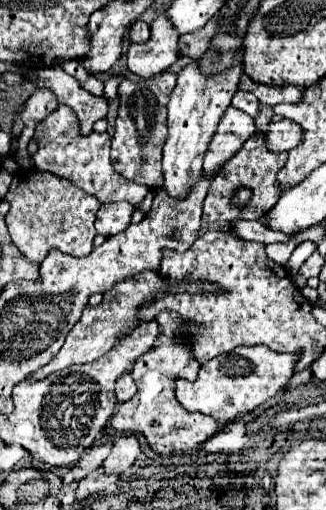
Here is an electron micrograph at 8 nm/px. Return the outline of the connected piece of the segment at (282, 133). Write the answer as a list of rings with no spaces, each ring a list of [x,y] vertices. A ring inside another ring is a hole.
[[[279,120],[279,122],[269,122],[265,134],[265,146],[271,152],[289,152],[301,142],[303,130],[291,120]]]

